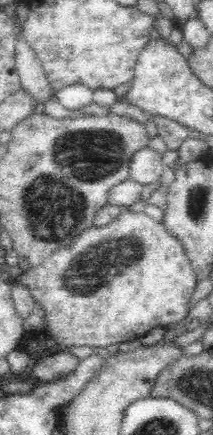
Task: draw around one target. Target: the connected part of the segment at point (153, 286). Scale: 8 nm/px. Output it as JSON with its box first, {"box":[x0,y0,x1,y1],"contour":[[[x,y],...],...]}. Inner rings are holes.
{"box":[16,211,197,349],"contour":[[[122,211],[117,218],[114,218],[109,224],[101,226],[89,227],[84,230],[79,236],[75,237],[69,246],[65,246],[57,250],[57,252],[48,256],[40,265],[34,266],[32,269],[23,271],[19,275],[16,281],[20,282],[23,286],[27,287],[27,290],[33,296],[35,304],[41,306],[45,313],[43,321],[43,331],[47,338],[51,339],[53,343],[61,346],[63,349],[70,347],[103,347],[106,348],[109,345],[119,344],[126,341],[135,341],[140,337],[143,337],[151,328],[158,326],[167,326],[173,324],[173,322],[181,322],[187,314],[189,314],[189,302],[191,302],[191,296],[195,292],[197,285],[197,275],[193,272],[191,261],[187,260],[187,253],[185,253],[185,247],[181,245],[181,241],[169,233],[165,229],[163,223],[155,221],[151,216],[142,212],[129,212]]]}

